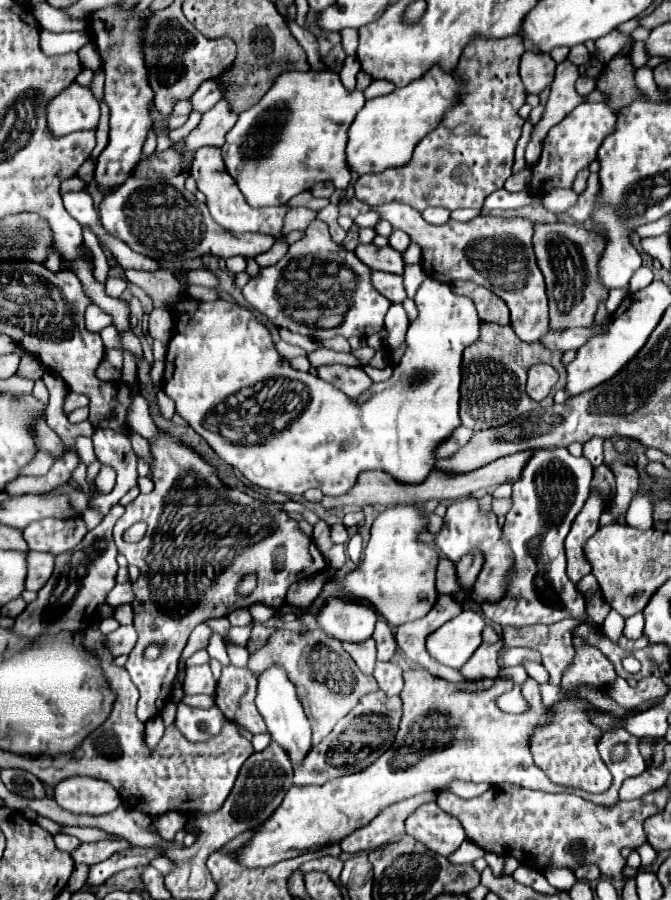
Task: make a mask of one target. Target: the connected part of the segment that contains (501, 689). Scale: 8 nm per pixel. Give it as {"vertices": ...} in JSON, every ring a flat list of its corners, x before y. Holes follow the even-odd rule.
{"vertices":[[410,669,404,673,404,691,400,693,402,703,404,703,404,715,400,721,400,729,396,733,394,745,382,753,370,767,366,767,360,773,354,775,346,775,346,777,338,777,334,781,328,781,320,787,306,787,306,789,298,789,292,787,282,805,274,811,274,817,270,817,268,821,264,821,254,837,250,839,250,843,246,843,246,847,242,847,238,851,238,861,242,861,242,865,246,867,268,867,272,863,296,857,300,853,308,853,308,851,316,851,328,843,340,841,342,837,346,837,346,833,352,833,364,825,368,825,382,809,386,809,388,805,392,805,394,801,402,801,406,797,424,793,424,791,442,791,444,785,448,785,452,779,464,779,464,781,472,781,472,783,516,783,522,785,526,789,538,789,538,791,546,791,546,793,574,793,580,795,586,801,598,803,598,805,612,805,618,801,618,789,622,785,622,781,630,775,640,775,646,771,646,761,640,753,640,759,626,759,622,763,612,763,610,761,610,751,604,751,604,735,598,739,598,749,600,749,600,757,606,763,606,767,612,773,612,787,602,793,602,795,592,795,586,793,582,789,572,789,572,787,562,787,552,783,546,773,534,765,532,761,532,753,530,753,530,737,534,733,536,727,546,725,548,715,552,711,552,707,546,707,542,703,542,695,540,695,540,685,528,677,520,689,526,697,526,701,532,705,532,709,524,715,508,715,502,713,496,707,496,697,510,691,514,687,512,681,496,677,496,679,478,679,478,681,462,681,462,683,450,683,442,677,434,677,430,675,430,671,426,669],[438,713,444,717,444,729,438,727]]}

